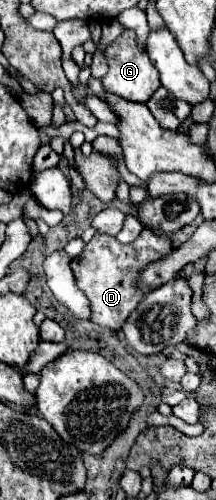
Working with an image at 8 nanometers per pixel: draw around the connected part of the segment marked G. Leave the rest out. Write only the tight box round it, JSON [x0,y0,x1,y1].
[101,29,161,103]

